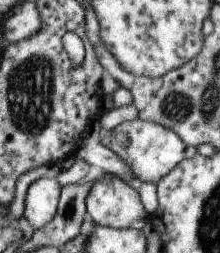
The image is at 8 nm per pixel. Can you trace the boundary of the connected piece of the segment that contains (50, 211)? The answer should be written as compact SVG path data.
M58 178L36 179L28 188L26 194L26 209L24 216L37 230L44 227L57 214L63 187Z

